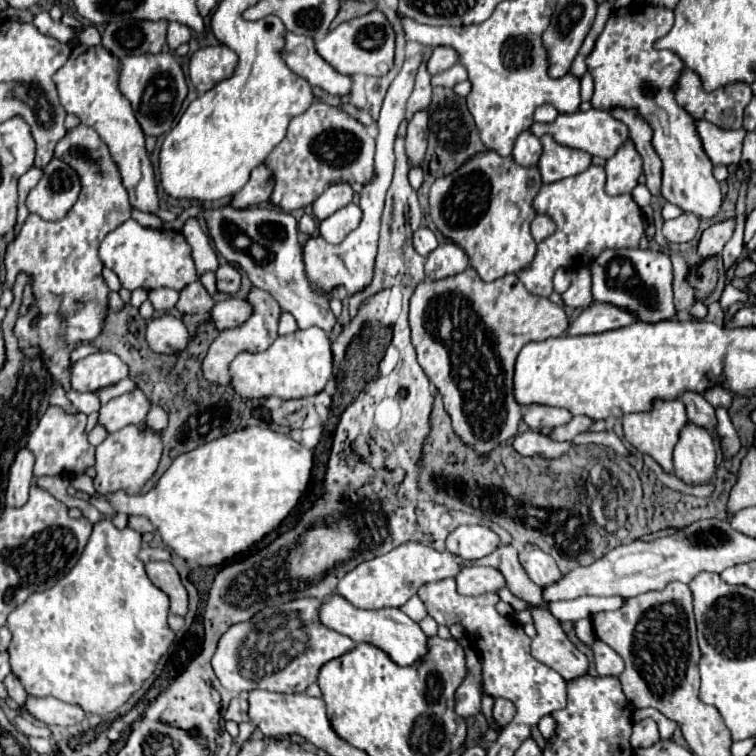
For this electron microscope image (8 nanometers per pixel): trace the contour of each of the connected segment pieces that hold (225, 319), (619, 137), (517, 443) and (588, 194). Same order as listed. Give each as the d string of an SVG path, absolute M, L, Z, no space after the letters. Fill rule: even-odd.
M230 297L230 299L220 301L212 307L210 319L214 321L218 331L224 331L224 329L242 325L250 317L250 313L252 313L252 307L246 301L238 301L238 299Z
M588 109L588 111L578 111L578 113L572 113L572 115L558 115L558 119L550 125L532 123L530 133L534 133L536 137L542 137L544 133L550 133L560 145L582 149L590 155L598 155L598 157L604 157L604 159L610 159L628 141L626 125L622 121L614 119L604 109Z
M526 431L518 433L512 441L512 447L520 455L532 455L532 457L560 457L564 451L568 451L572 445L570 443L558 443L538 431Z
M590 165L584 173L542 185L532 201L536 213L548 215L556 223L556 231L538 243L538 253L534 263L528 269L518 273L518 279L524 287L540 297L548 297L552 289L552 277L556 269L574 269L590 265L592 259L602 249L622 249L638 247L640 237L644 235L640 207L634 203L632 195L610 197L604 191L604 167Z

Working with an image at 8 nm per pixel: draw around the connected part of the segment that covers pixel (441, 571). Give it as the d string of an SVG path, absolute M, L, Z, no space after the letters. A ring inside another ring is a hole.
M404 543L382 557L374 557L370 561L360 563L352 571L348 571L336 585L336 593L346 597L358 609L388 609L402 607L424 583L440 581L446 577L454 577L460 571L458 563L450 553L438 553L432 547L420 543Z

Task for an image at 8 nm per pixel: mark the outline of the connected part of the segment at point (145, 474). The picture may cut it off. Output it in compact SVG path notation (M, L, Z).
M128 425L126 429L120 429L116 433L110 433L98 447L96 447L96 477L94 477L94 489L98 489L98 495L108 495L116 491L124 493L140 493L146 481L154 475L162 455L162 437L154 433L152 429L138 431L134 425Z

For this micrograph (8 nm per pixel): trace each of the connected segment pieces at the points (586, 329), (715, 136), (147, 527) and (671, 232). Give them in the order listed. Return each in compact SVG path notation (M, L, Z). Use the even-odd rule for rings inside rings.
M594 301L586 307L570 325L570 335L588 335L588 333L604 333L610 329L632 325L638 317L634 313L626 313L626 309L618 309L616 305L602 305Z
M694 119L694 127L702 139L702 149L710 157L714 165L736 165L742 155L742 139L746 135L744 129L728 131L718 129L718 125L710 125L710 121Z
M130 515L130 517L128 517L128 527L136 529L138 533L148 533L148 531L154 531L152 523L150 523L146 517L138 517L138 515Z
M682 213L682 215L676 217L676 219L664 221L662 233L664 233L664 237L666 237L670 243L686 243L686 241L690 241L690 239L696 237L698 225L700 225L700 219L698 219L696 215Z

